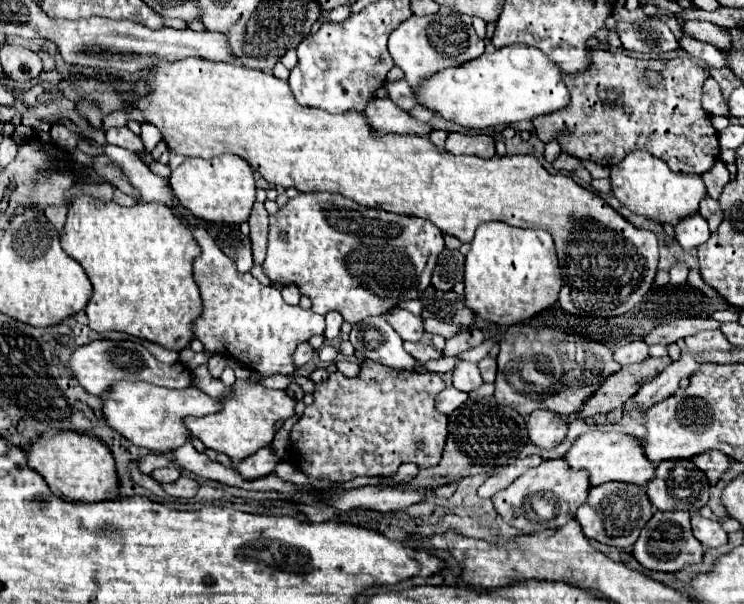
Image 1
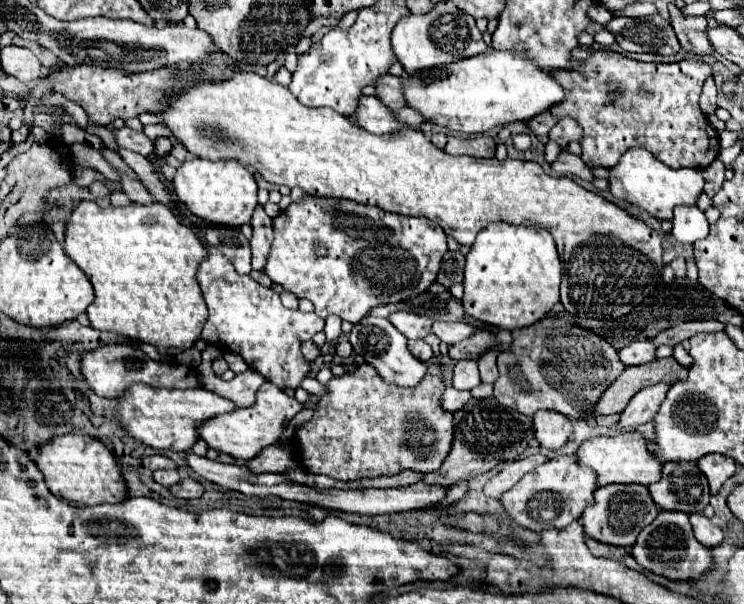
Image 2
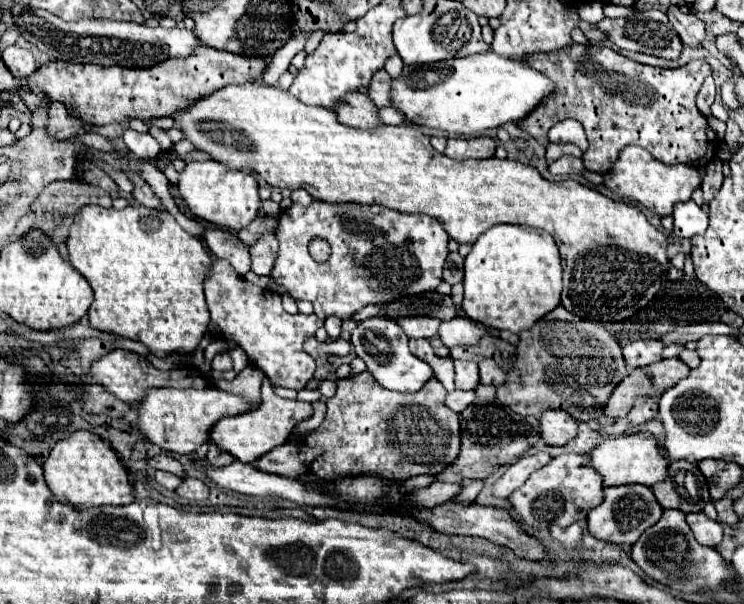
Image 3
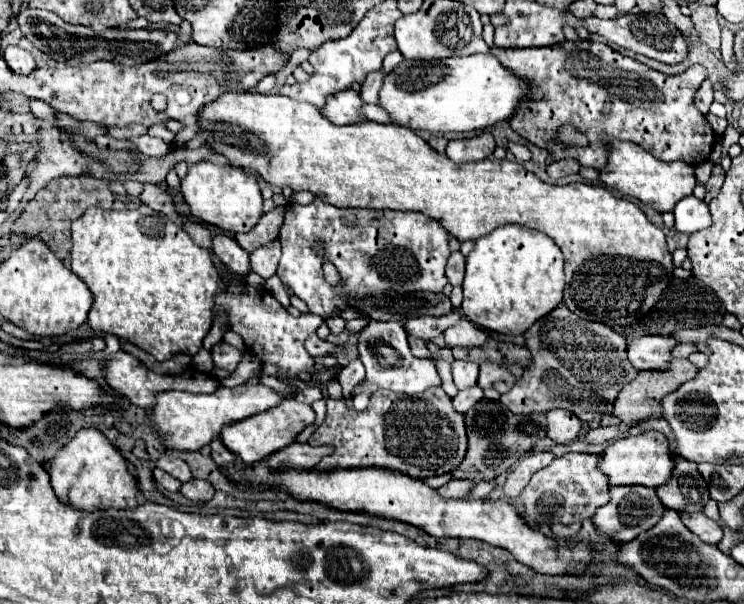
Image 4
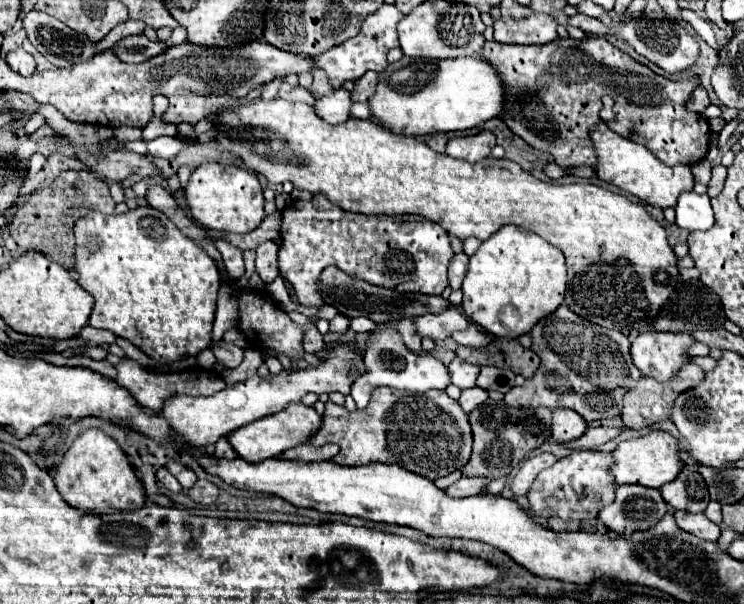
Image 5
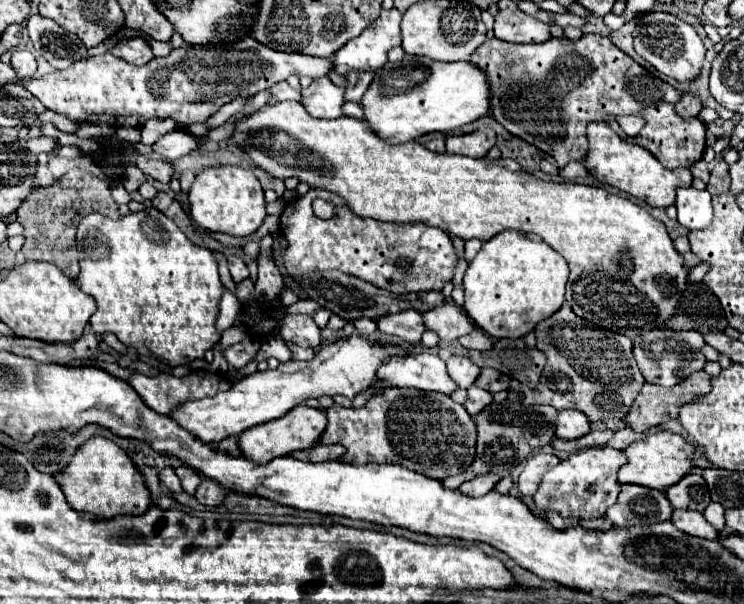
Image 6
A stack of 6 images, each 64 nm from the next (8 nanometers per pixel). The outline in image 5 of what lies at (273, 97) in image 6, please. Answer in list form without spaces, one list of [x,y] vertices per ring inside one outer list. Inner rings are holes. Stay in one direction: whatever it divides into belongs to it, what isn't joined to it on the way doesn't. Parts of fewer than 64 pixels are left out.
[[[284,84],[284,88],[278,90],[278,96],[280,98],[286,98],[286,100],[294,100],[294,102],[306,102],[306,104],[314,104],[314,96],[310,94],[310,90],[304,90],[304,88],[290,88],[288,84]]]

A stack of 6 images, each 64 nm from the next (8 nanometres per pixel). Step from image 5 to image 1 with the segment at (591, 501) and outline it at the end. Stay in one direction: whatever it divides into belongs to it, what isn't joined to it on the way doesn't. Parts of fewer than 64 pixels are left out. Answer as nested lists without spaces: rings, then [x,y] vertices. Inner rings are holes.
[[[564,458],[544,460],[540,466],[524,472],[510,488],[498,492],[492,502],[508,524],[524,530],[526,534],[532,534],[546,528],[562,528],[568,524],[576,516],[576,508],[588,498],[588,488],[592,488],[588,472],[568,468]]]

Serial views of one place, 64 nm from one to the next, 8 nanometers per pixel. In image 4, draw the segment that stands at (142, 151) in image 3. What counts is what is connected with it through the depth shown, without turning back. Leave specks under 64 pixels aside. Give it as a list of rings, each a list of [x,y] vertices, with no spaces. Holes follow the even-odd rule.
[[[138,136],[132,138],[132,142],[138,146],[138,152],[146,156],[166,156],[174,148],[172,142],[164,142],[162,138],[152,138],[152,136]]]

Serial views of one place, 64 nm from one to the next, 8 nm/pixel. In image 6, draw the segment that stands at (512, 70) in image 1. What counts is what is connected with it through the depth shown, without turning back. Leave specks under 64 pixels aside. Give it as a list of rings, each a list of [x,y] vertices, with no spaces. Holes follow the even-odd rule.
[[[404,56],[400,62],[386,62],[380,72],[374,72],[376,80],[372,80],[372,88],[364,92],[360,106],[364,108],[364,120],[370,130],[384,138],[390,144],[404,144],[428,132],[446,132],[460,128],[488,114],[490,110],[490,88],[484,72],[480,72],[470,62],[436,62],[420,56]]]

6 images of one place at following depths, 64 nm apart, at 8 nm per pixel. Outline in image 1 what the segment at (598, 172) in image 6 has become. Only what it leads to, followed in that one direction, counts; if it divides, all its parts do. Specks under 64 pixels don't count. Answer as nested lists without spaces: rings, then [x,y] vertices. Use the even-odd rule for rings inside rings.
[[[634,150],[630,152],[620,164],[612,166],[610,174],[612,182],[612,194],[632,208],[636,214],[644,214],[660,224],[676,224],[678,218],[698,212],[700,200],[706,196],[706,186],[700,176],[688,176],[688,174],[674,174],[666,162],[660,158],[654,158],[646,150]]]

